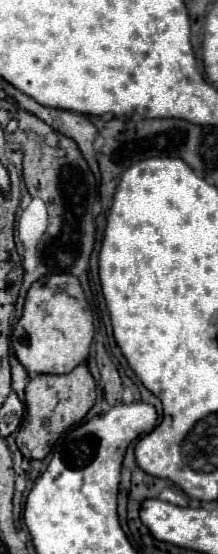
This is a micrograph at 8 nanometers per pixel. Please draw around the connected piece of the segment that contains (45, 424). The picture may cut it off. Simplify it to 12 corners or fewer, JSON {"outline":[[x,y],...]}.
{"outline":[[85,364],[25,388],[25,458],[45,458],[95,402]]}

